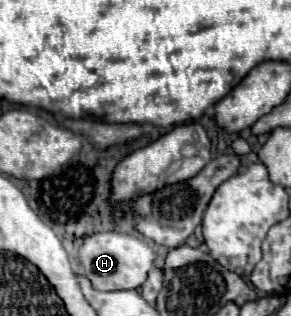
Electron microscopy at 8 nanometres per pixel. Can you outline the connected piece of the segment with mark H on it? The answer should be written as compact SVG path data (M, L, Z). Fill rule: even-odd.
M101 232L85 238L79 250L79 262L83 266L83 274L97 290L139 290L153 268L155 252L145 240L133 234Z

